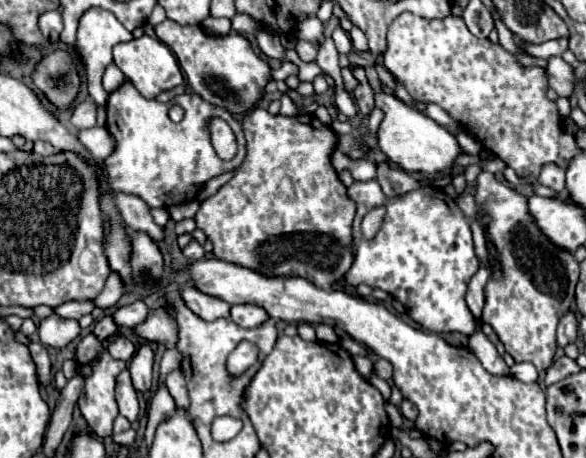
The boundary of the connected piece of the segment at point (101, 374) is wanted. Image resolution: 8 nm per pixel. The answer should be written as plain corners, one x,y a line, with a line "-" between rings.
89,332
85,338
81,338
81,342
77,344
77,362
87,362
91,366
91,374
85,378
85,386
81,390
81,396
79,396
79,410
81,414
85,416
89,428
105,438
105,436
111,436
111,426
113,426
113,420
117,416
117,400
115,400
115,378
121,370
127,368
127,364
123,360
115,360
109,356
109,352
105,350
105,346
101,344
101,340

